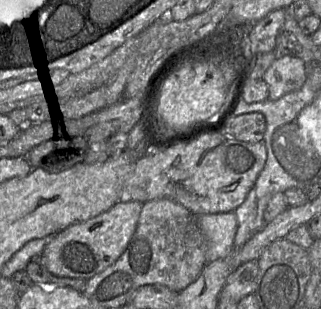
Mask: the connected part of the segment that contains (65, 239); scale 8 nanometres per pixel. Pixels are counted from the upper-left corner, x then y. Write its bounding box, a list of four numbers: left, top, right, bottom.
[41,201,143,280]

